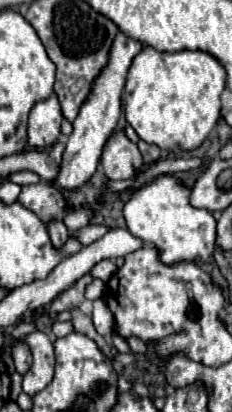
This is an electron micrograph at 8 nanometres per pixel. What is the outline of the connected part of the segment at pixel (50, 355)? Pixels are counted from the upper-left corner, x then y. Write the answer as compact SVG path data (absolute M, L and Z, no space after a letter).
M32 332L24 336L24 342L30 346L34 362L30 370L24 374L24 392L28 396L44 390L54 376L54 342L44 332Z

